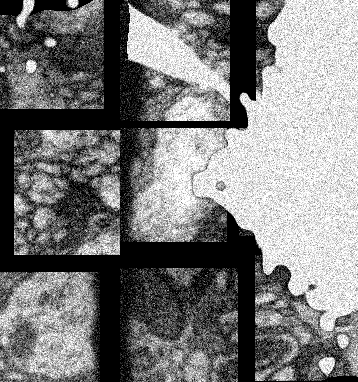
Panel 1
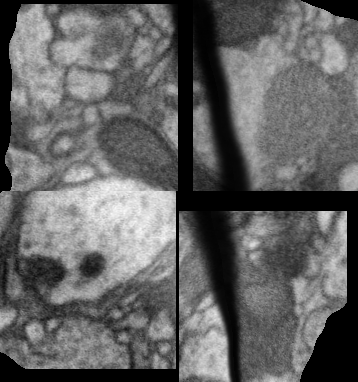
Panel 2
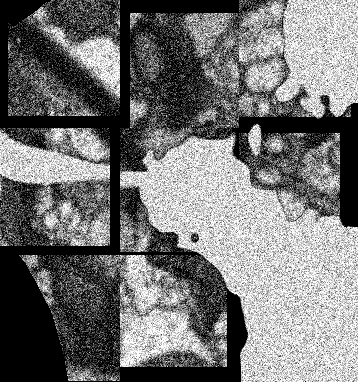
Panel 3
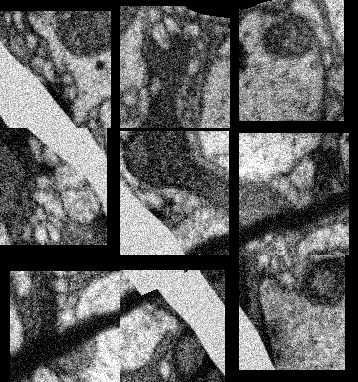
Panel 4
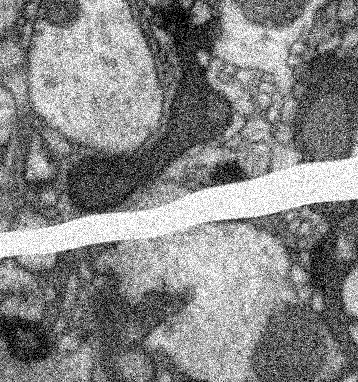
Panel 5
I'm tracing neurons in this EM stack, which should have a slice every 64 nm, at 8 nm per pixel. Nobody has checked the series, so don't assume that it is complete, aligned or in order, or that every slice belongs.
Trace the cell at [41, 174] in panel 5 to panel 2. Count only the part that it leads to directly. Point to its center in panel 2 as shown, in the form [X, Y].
[66, 144]

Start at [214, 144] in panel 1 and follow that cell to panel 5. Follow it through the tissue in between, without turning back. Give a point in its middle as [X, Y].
[246, 336]

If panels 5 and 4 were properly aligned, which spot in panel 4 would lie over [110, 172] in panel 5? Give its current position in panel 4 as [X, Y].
[254, 200]

